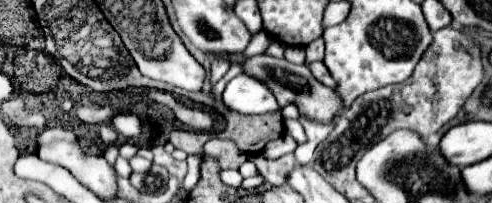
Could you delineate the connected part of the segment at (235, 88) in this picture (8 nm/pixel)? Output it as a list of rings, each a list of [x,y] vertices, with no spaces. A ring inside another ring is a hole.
[[[239,74],[227,84],[223,102],[243,114],[265,114],[279,110],[279,104],[267,84],[249,74]]]

